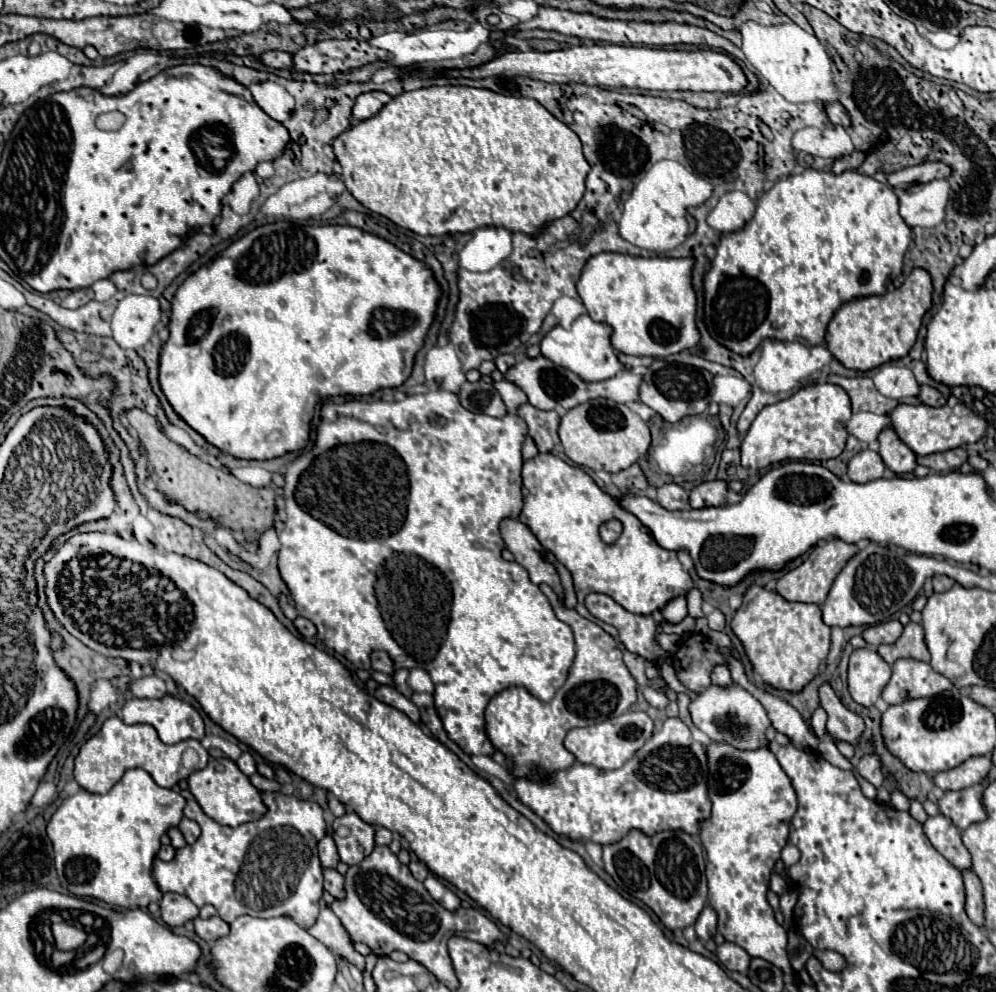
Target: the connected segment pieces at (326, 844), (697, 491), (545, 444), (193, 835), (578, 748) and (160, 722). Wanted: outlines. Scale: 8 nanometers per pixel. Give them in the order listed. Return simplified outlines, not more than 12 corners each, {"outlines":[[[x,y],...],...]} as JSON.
{"outlines":[[[329,832],[319,842],[323,868],[337,868],[339,854]],[[713,480],[695,486],[691,508],[723,506],[727,484]],[[531,404],[519,406],[539,452],[559,444],[561,416]],[[181,820],[179,830],[187,844],[195,844],[201,828],[195,820]],[[645,712],[573,728],[581,764],[621,768],[651,736]],[[173,696],[131,698],[125,724],[151,724],[165,744],[205,736],[199,712]]]}

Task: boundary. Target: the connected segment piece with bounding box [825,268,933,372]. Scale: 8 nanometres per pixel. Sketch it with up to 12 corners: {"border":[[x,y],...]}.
{"border":[[913,268],[901,288],[851,300],[827,348],[853,370],[907,356],[933,282]]}

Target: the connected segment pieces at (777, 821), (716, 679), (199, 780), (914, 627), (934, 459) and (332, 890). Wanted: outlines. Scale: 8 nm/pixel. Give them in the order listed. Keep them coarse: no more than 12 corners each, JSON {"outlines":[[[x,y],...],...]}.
{"outlines":[[[709,744],[719,932],[791,974],[767,902],[795,792],[769,748]],[[717,664],[711,672],[711,682],[731,684],[729,670]],[[229,758],[189,778],[203,812],[223,826],[263,816],[259,790]],[[909,622],[895,644],[877,654],[895,664],[901,658],[929,662],[921,624]],[[963,448],[917,458],[917,464],[943,474],[967,462]],[[323,870],[325,890],[345,898],[343,876],[337,870]]]}

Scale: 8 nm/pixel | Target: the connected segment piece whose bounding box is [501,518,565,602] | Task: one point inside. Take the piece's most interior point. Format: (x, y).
(519, 540)

